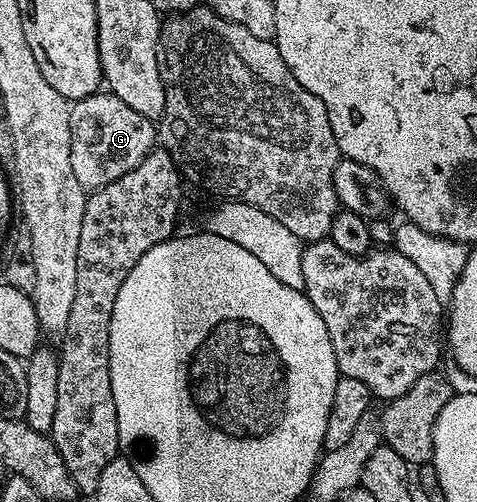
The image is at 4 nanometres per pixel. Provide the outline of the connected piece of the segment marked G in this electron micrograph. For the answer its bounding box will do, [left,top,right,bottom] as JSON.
[70,92,159,192]

